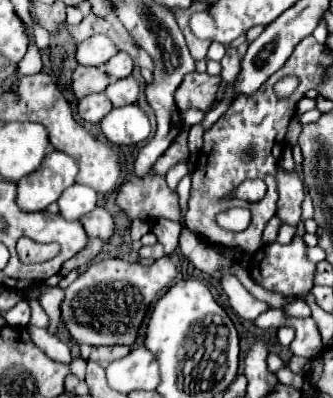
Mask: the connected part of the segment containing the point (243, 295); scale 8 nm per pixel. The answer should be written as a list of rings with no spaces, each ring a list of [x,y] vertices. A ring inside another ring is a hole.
[[[225,273],[219,283],[221,283],[221,289],[223,289],[223,291],[227,293],[227,297],[229,297],[231,309],[233,309],[239,317],[243,317],[243,319],[247,319],[247,321],[253,321],[253,319],[257,319],[265,309],[269,309],[269,305],[263,303],[263,301],[257,301],[257,299],[241,285],[241,281],[239,281],[233,273]]]

